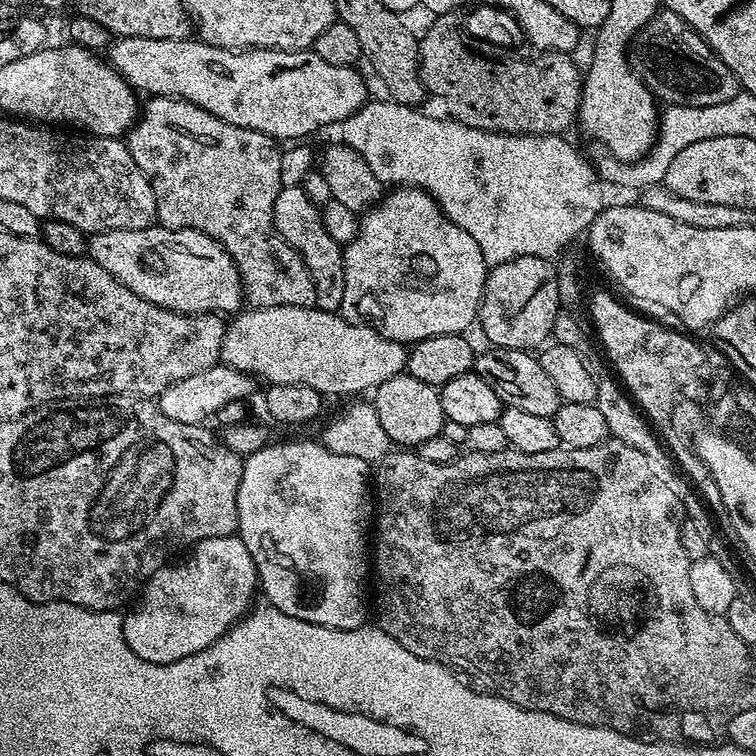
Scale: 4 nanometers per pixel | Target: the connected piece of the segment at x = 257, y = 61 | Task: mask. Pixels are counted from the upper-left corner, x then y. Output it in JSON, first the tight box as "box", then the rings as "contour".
{"box":[106,36,369,142],"contour":[[[121,36],[113,39],[110,47],[106,52],[106,59],[109,64],[115,68],[116,72],[122,79],[127,81],[131,87],[140,94],[148,92],[149,97],[154,96],[171,96],[198,105],[202,110],[222,118],[222,122],[230,122],[234,126],[242,126],[246,130],[258,130],[262,134],[272,137],[277,142],[296,142],[301,138],[299,136],[308,136],[311,132],[316,132],[319,128],[324,128],[327,124],[333,126],[339,125],[348,116],[352,116],[360,108],[364,107],[369,99],[368,88],[364,85],[362,77],[356,73],[355,67],[347,68],[346,66],[330,66],[330,62],[318,58],[318,54],[311,50],[303,52],[283,52],[282,50],[270,50],[269,48],[245,48],[243,50],[233,50],[230,48],[219,48],[213,44],[205,44],[199,38],[189,38],[187,40],[171,40],[170,38],[130,38]]]}

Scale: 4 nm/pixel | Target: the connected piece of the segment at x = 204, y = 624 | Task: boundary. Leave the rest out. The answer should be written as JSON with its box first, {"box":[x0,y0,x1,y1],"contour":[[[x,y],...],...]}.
{"box":[123,535,258,664],"contour":[[[239,535],[199,540],[190,555],[192,557],[185,564],[173,563],[155,572],[135,603],[123,613],[126,646],[130,646],[130,650],[134,650],[134,654],[146,662],[169,664],[206,650],[206,646],[218,642],[218,638],[225,636],[253,607],[252,595],[257,595],[258,592],[256,561],[250,550],[246,550]]]}

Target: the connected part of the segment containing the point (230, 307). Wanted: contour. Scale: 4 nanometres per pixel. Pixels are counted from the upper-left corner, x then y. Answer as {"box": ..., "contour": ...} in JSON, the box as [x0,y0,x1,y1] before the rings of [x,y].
{"box":[87,226,245,314],"contour":[[[153,226],[142,230],[110,230],[93,232],[87,237],[87,255],[106,270],[126,290],[134,290],[146,302],[154,302],[154,306],[162,306],[166,310],[195,314],[198,312],[214,312],[217,314],[236,314],[245,303],[244,287],[240,281],[238,270],[230,258],[230,254],[218,241],[202,234],[193,228],[162,228]]]}

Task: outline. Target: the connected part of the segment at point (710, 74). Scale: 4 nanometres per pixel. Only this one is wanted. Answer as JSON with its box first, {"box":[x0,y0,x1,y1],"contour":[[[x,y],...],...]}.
{"box":[630,10,741,106],"contour":[[[667,10],[657,11],[655,18],[632,39],[630,59],[640,81],[657,101],[668,106],[718,106],[718,102],[730,102],[741,91],[730,66],[682,17]]]}

